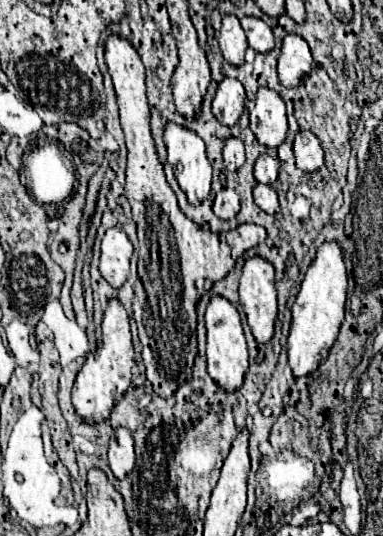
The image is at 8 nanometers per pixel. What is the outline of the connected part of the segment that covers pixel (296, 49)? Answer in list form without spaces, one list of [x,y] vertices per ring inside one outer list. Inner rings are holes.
[[[286,35],[278,57],[278,77],[284,87],[298,87],[312,69],[312,53],[300,35]]]

